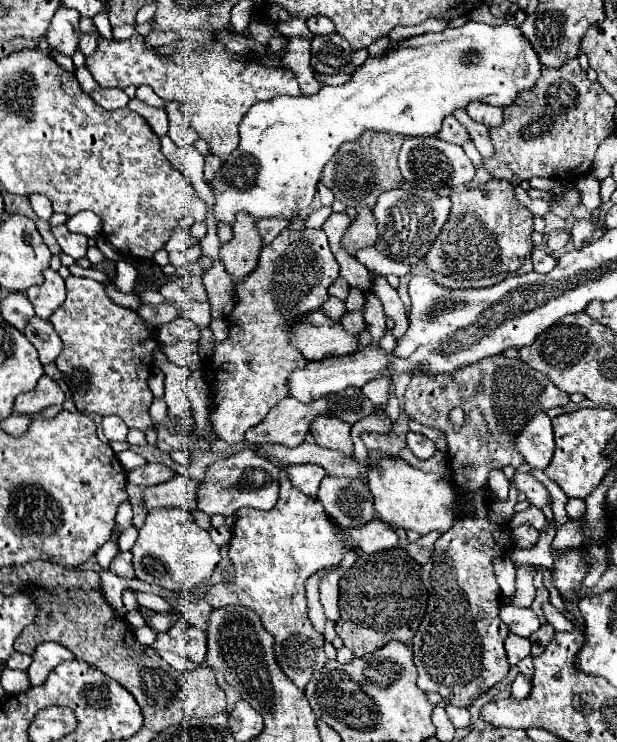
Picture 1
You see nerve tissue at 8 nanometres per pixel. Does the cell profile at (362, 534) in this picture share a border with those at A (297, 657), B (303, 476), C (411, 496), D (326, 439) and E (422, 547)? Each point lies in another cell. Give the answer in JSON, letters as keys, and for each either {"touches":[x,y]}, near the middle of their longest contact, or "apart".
{"A":{"touches":[349,536]},"B":"apart","C":{"touches":[385,522]},"D":"apart","E":{"touches":[398,536]}}

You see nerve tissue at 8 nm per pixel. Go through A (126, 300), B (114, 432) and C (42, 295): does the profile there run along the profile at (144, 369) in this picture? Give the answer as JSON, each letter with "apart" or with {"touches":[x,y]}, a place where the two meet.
{"A":{"touches":[116,302]},"B":{"touches":[118,416]},"C":{"touches":[62,301]}}

